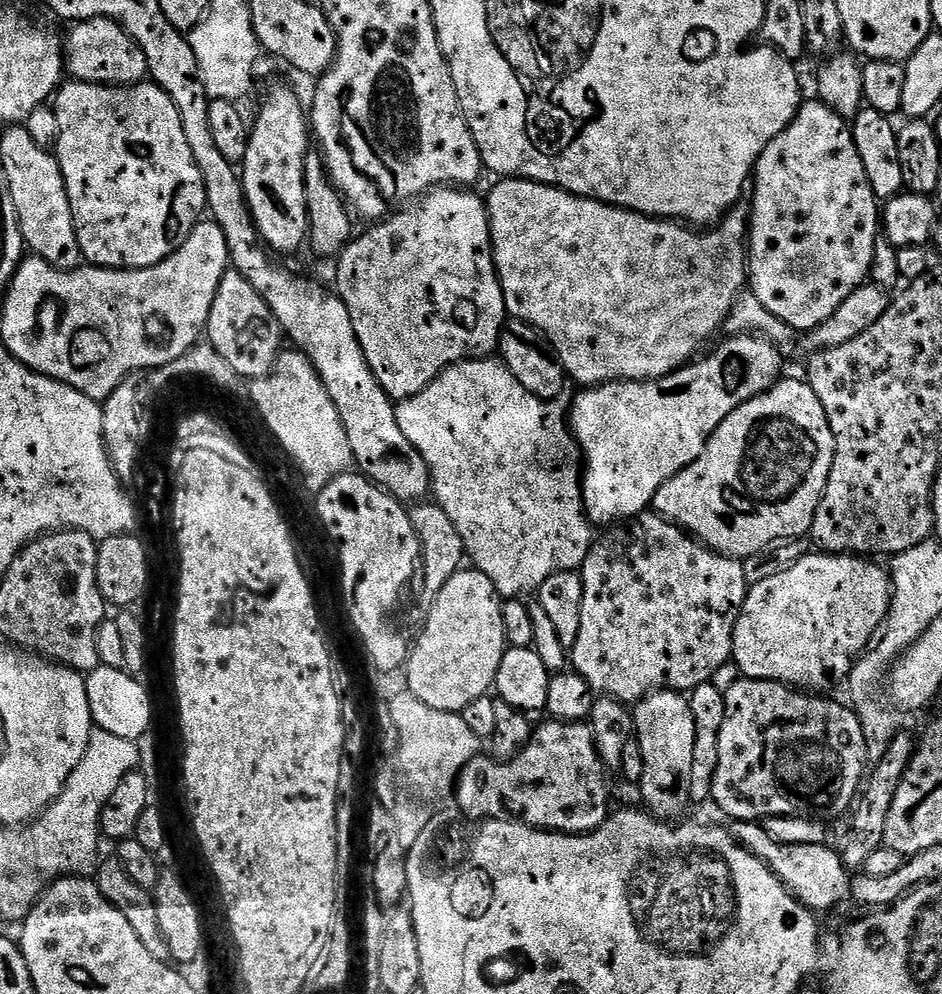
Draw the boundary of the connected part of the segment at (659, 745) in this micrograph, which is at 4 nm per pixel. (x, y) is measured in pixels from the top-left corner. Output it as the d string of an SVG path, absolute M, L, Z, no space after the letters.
M651 692L632 712L632 721L636 723L635 739L640 743L644 773L638 785L640 796L645 800L647 811L661 818L680 818L684 807L690 804L690 770L694 770L694 714L687 695L679 692Z

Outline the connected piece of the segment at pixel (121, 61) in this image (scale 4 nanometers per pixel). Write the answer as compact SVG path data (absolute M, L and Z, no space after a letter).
M85 20L77 23L76 28L66 36L66 68L77 80L85 80L91 84L111 84L123 86L125 84L141 83L148 76L146 54L126 34L124 28L119 28L112 20Z

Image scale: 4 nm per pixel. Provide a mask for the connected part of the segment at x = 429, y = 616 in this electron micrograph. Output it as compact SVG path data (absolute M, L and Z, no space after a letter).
M468 566L454 574L434 606L423 617L424 629L408 653L407 691L434 710L463 713L470 702L489 695L496 683L506 641L502 626L502 597L486 574Z

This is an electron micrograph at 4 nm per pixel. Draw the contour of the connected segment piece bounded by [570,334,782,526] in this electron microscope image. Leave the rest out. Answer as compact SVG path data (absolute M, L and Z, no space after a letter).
M736 334L728 338L725 344L718 345L705 360L697 359L695 362L689 362L677 372L671 372L657 380L617 380L611 384L598 384L580 390L580 393L576 396L576 401L570 404L570 427L582 453L584 513L588 515L589 522L593 526L600 526L600 524L615 526L625 520L631 520L632 517L639 516L641 512L645 511L664 483L677 476L683 468L690 466L699 458L706 442L714 434L714 430L718 430L718 426L722 426L722 422L726 422L726 418L730 418L730 414L734 414L734 410L738 410L738 406L750 402L750 398L761 396L776 385L776 381L781 379L782 376L782 372L780 372L780 352L781 349L777 345L764 339L763 336Z

